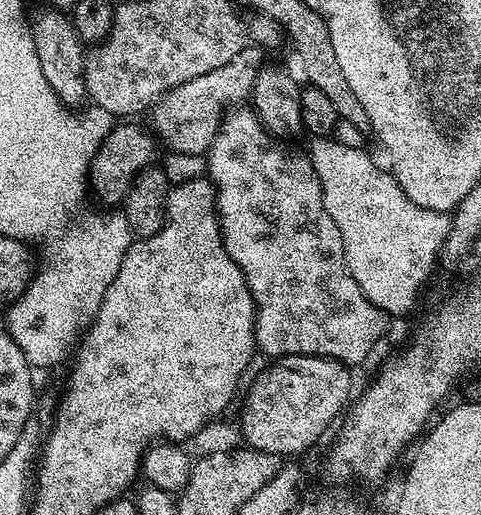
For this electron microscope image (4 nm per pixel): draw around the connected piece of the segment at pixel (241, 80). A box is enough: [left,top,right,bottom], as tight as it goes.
[148,44,264,155]

